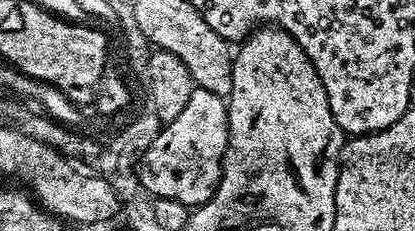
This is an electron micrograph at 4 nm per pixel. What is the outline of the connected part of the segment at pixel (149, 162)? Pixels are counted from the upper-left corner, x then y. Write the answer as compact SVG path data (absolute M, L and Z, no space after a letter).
M195 87L180 117L161 128L155 140L141 156L140 183L151 191L154 199L180 201L185 207L193 209L201 207L214 196L218 180L222 178L226 144L230 142L227 106L227 100L223 96L208 93L208 89Z

